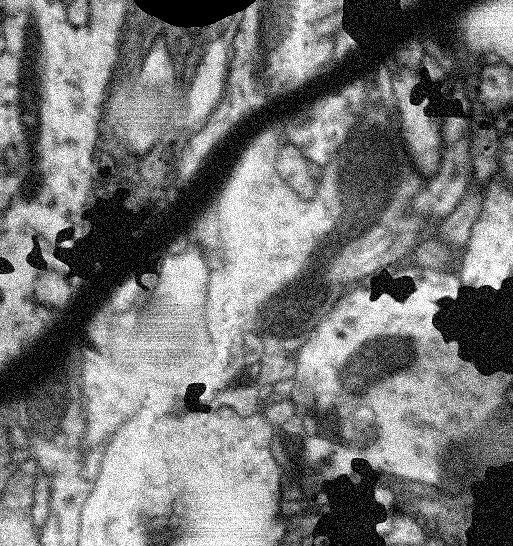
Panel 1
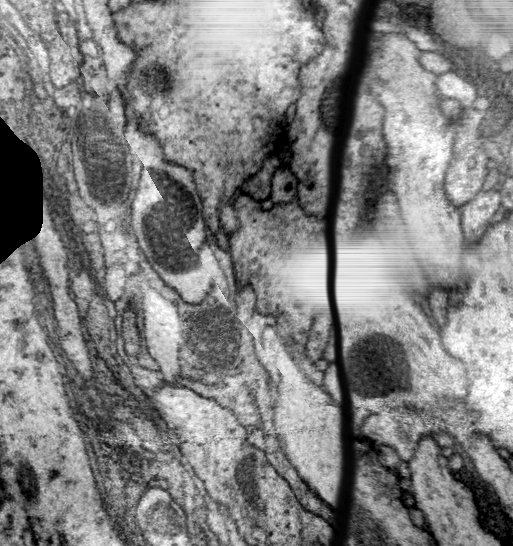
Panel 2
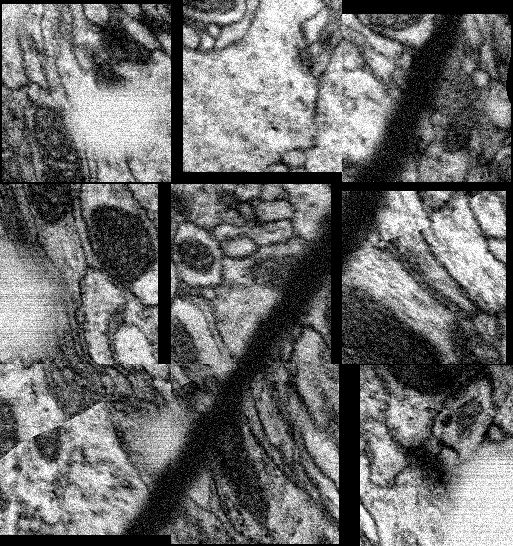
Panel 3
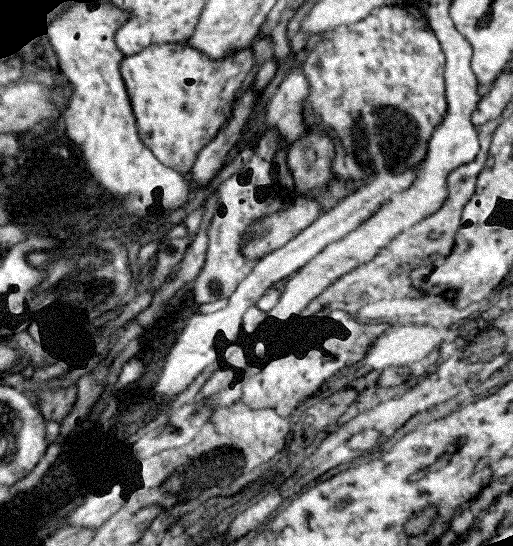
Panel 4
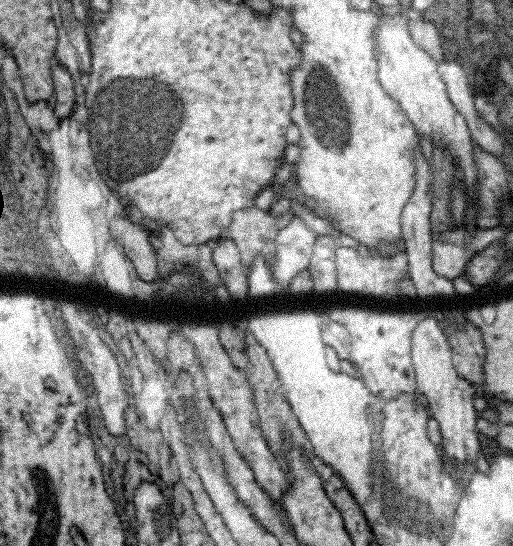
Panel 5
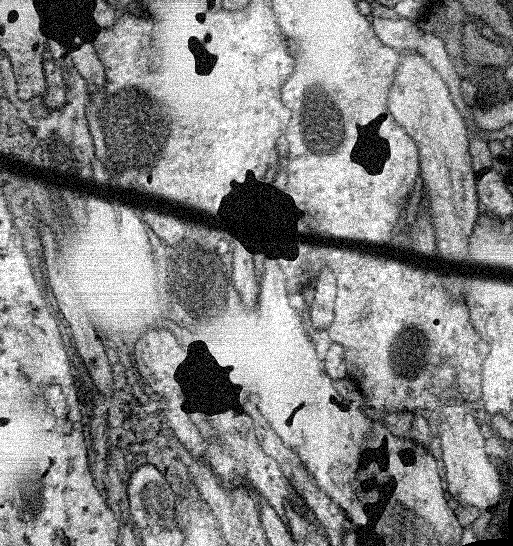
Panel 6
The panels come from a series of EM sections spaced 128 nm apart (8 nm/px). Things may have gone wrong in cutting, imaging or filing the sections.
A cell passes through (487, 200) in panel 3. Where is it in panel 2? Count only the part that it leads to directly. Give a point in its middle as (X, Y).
(477, 216)

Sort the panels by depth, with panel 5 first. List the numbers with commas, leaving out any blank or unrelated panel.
5, 6, 2, 3, 1, 4

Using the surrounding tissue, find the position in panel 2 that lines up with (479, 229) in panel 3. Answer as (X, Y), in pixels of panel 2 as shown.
(462, 235)

